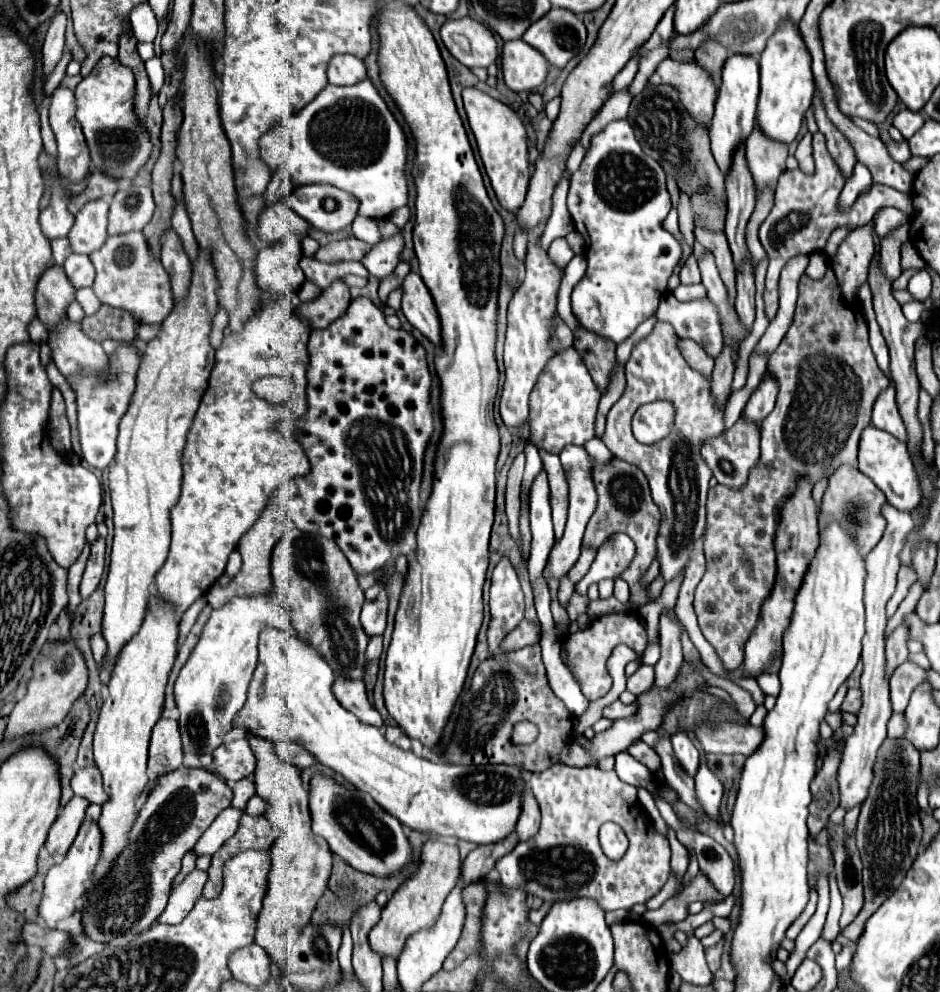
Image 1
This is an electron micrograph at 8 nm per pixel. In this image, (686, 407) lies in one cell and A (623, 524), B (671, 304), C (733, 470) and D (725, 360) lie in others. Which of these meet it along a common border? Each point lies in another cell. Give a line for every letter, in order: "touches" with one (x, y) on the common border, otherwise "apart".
A: touches (651, 497)
B: touches (670, 324)
C: touches (703, 456)
D: touches (712, 394)

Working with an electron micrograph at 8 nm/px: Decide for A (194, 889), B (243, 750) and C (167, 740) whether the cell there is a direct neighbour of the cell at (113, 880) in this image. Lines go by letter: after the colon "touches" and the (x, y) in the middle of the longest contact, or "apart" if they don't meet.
A: touches (166, 905)
B: touches (216, 774)
C: touches (167, 773)

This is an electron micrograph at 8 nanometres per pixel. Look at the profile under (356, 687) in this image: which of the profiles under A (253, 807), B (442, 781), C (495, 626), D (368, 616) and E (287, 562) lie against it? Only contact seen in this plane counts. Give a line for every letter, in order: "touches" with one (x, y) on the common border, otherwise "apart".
A: apart
B: touches (350, 711)
C: apart
D: apart
E: touches (349, 678)

